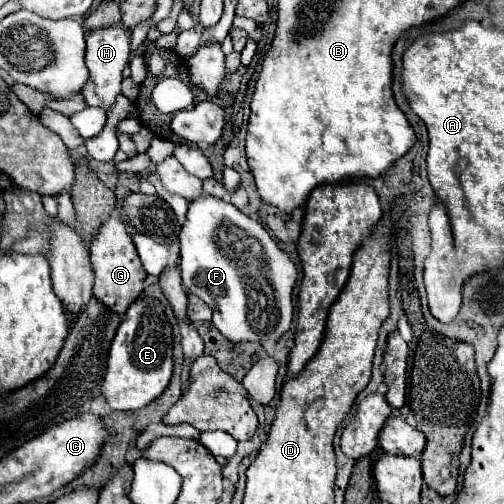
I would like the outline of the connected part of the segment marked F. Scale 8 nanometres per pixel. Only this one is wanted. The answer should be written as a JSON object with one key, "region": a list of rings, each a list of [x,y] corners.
{"region":[[[200,196],[190,202],[186,222],[180,228],[180,268],[182,284],[212,308],[212,324],[230,342],[276,344],[292,324],[292,288],[296,282],[296,266],[290,256],[278,248],[268,230],[250,216],[242,214],[234,204],[216,196]]]}

